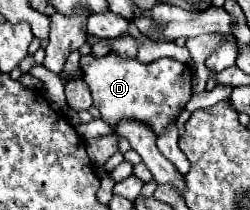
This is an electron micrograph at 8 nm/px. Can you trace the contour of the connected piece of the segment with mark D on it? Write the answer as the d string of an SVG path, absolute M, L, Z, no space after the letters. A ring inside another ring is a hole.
M107 53L101 59L85 55L81 57L81 71L83 81L91 89L93 105L101 111L101 119L113 129L123 119L137 119L161 135L181 115L185 103L191 99L193 71L175 59L157 59L143 65L137 59L119 59L115 53Z

